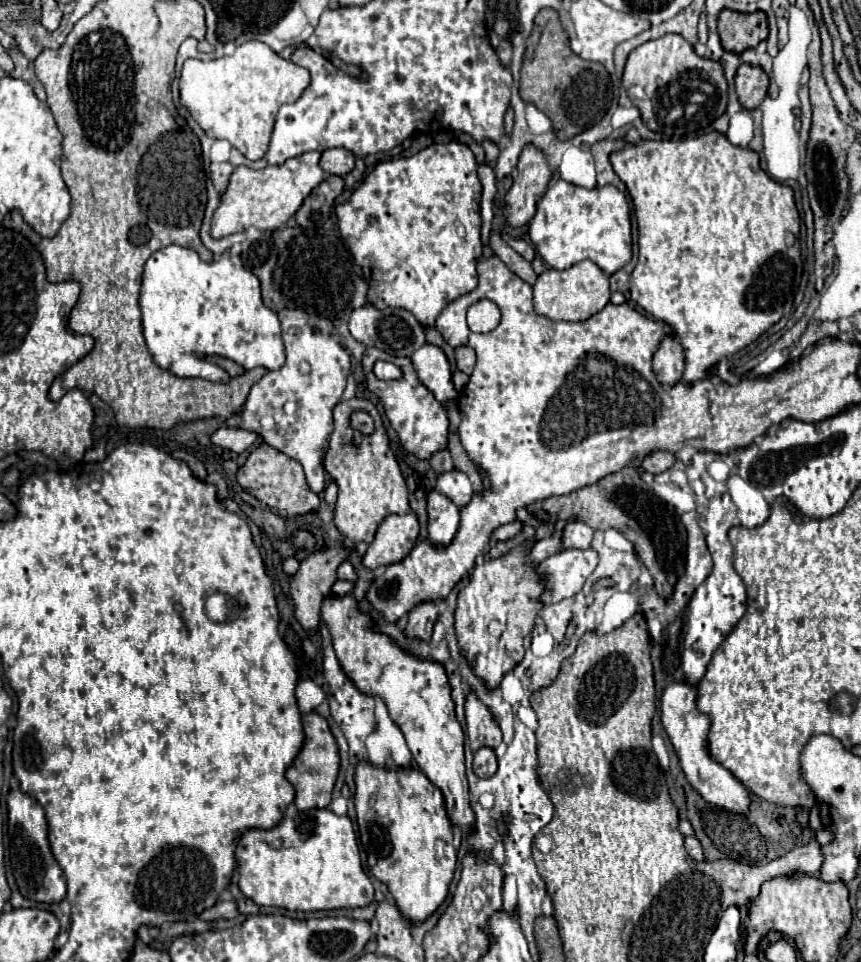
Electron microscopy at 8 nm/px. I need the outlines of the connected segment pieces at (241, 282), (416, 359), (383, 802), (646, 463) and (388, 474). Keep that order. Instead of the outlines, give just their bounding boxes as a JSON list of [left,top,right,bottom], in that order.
[[139,244,285,382],[411,346,457,406],[355,762,455,924],[643,452,675,474],[323,398,409,544]]

